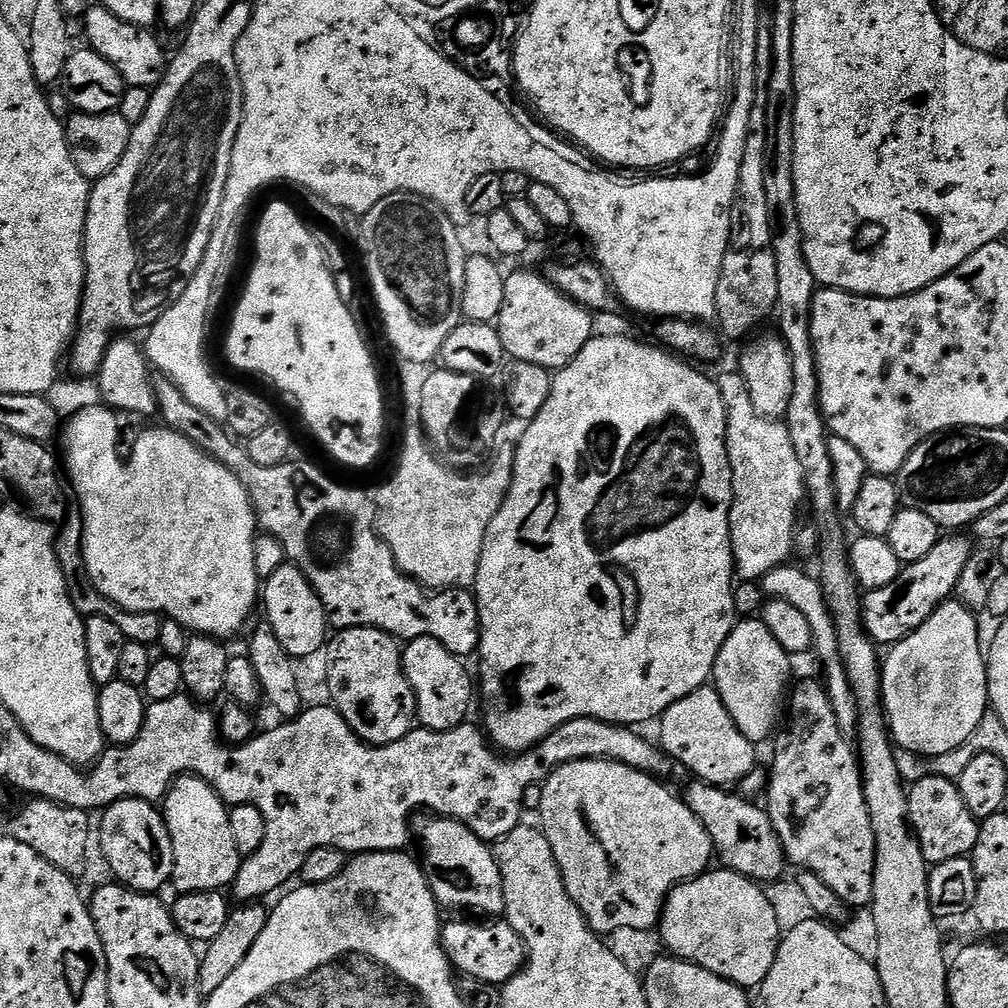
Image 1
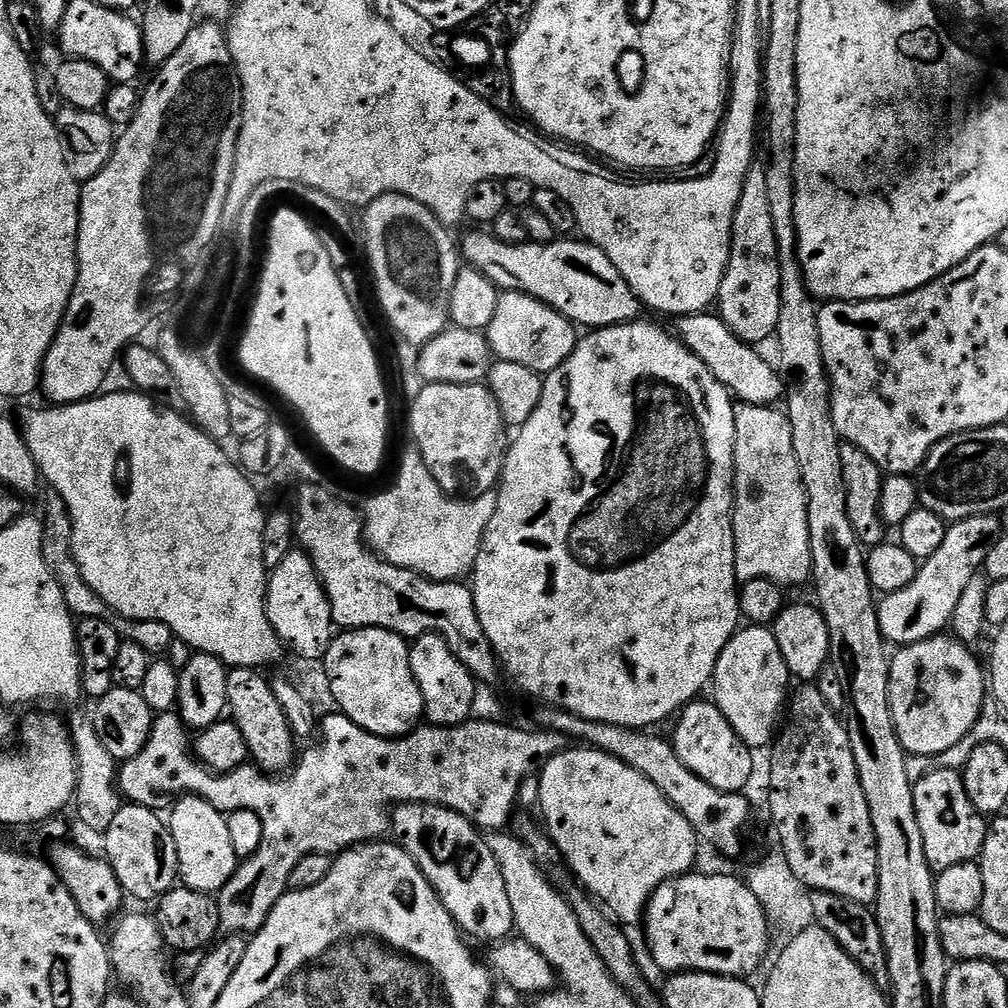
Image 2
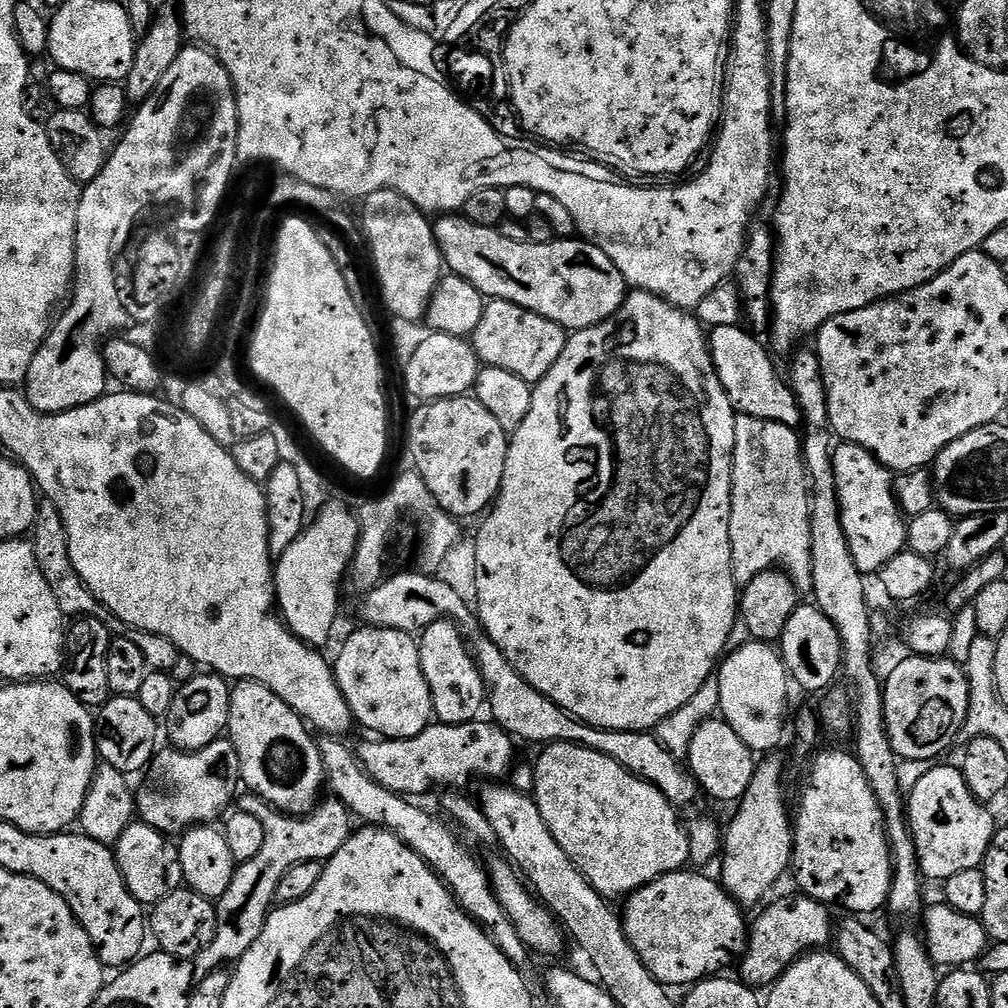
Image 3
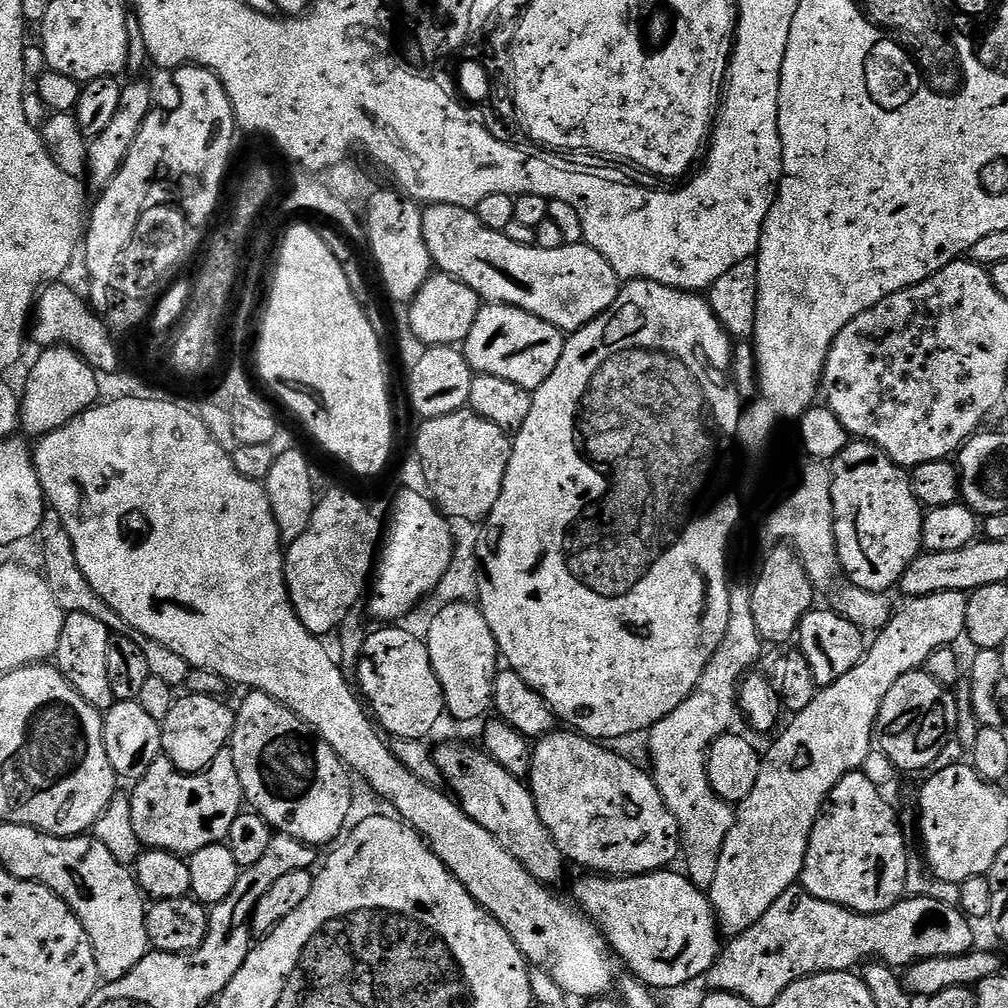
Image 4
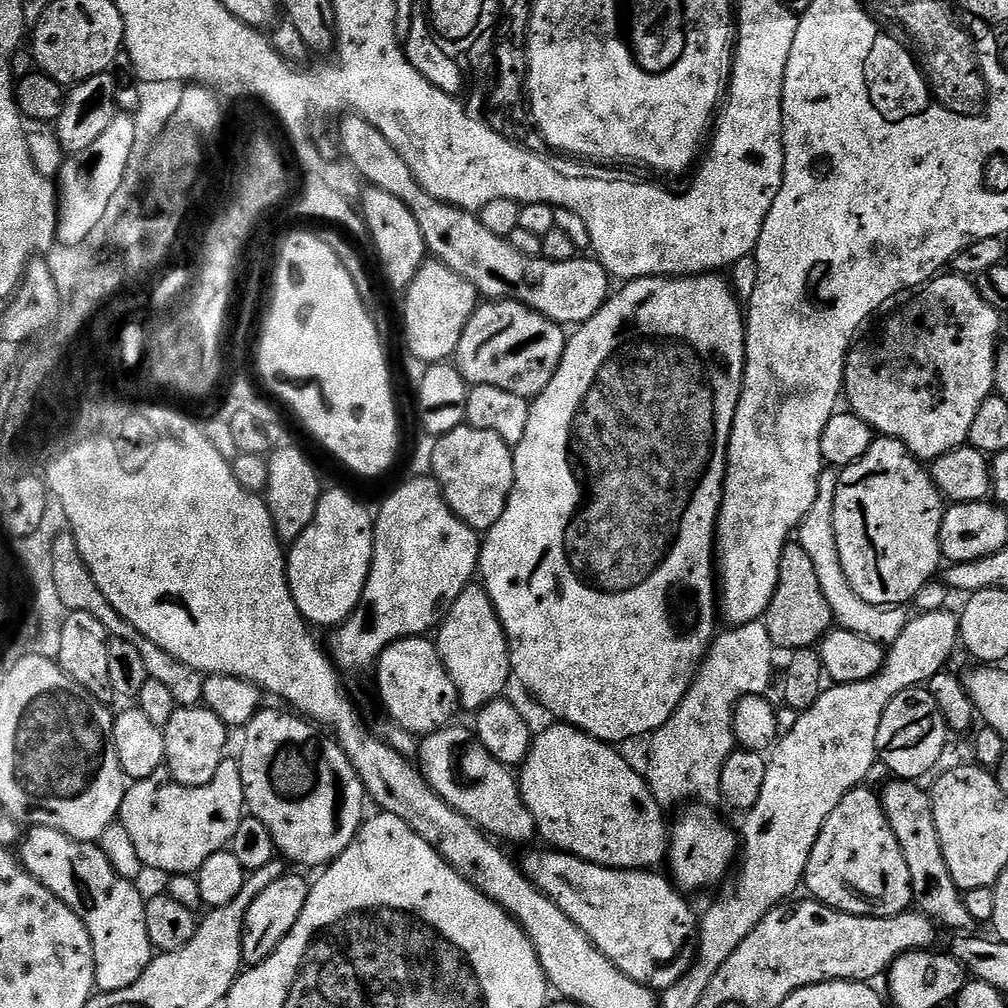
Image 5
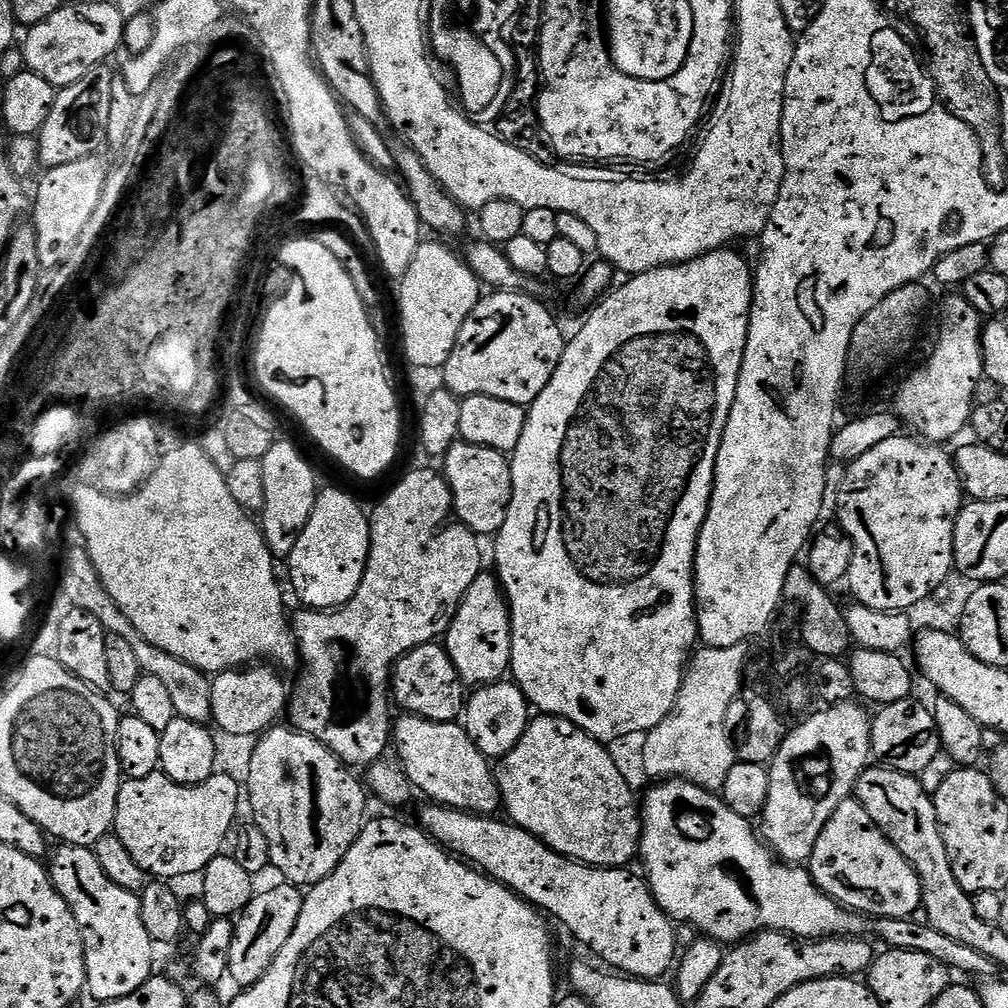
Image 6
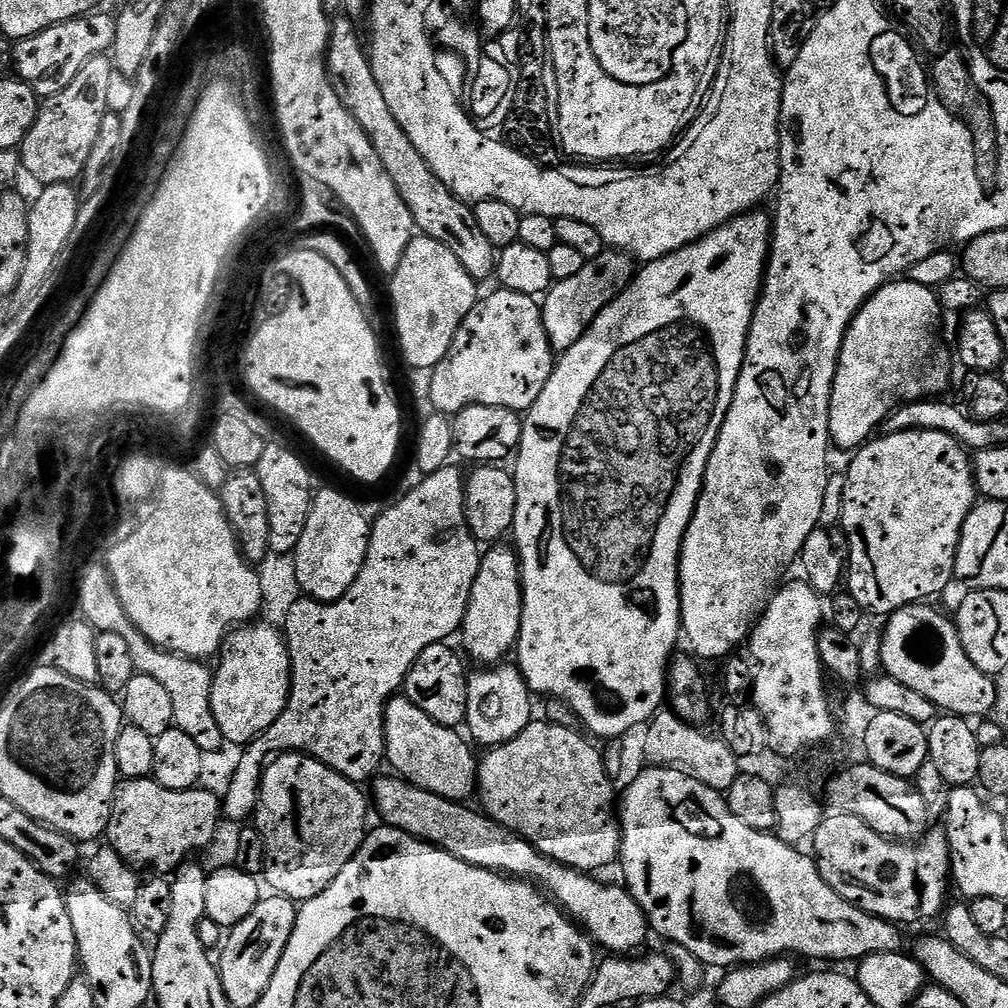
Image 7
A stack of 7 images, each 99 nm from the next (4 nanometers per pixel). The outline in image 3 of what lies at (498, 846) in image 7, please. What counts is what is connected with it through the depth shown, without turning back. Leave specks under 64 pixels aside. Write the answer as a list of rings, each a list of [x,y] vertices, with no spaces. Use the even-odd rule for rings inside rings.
[[[681,870],[679,872],[671,872],[662,878],[658,878],[654,882],[650,882],[644,888],[640,888],[637,892],[633,892],[627,897],[625,908],[622,908],[622,921],[624,924],[624,933],[630,942],[630,946],[634,946],[634,950],[638,954],[638,958],[642,958],[642,962],[650,970],[650,974],[654,974],[654,978],[659,980],[665,986],[673,986],[672,984],[684,984],[683,986],[691,986],[705,978],[715,977],[728,963],[739,961],[743,957],[744,952],[748,949],[748,933],[750,931],[749,921],[744,921],[745,909],[737,904],[723,886],[719,879],[711,880],[708,876],[699,876],[696,872],[688,872],[689,870]]]

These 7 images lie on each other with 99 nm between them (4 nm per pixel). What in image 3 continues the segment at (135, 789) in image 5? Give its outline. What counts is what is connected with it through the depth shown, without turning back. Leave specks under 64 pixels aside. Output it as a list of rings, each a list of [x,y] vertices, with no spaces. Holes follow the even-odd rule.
[[[215,740],[197,752],[165,748],[165,752],[164,749],[157,751],[152,757],[150,772],[156,775],[156,781],[142,789],[140,796],[138,792],[139,819],[165,834],[183,834],[190,828],[219,821],[229,811],[228,803],[237,799],[236,787],[239,789],[242,784],[238,750],[234,750],[231,740]]]

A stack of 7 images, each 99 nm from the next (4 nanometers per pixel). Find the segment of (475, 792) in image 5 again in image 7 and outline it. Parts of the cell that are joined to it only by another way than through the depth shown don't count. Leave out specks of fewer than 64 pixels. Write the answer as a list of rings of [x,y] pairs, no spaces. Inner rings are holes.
[[[403,694],[393,696],[384,706],[384,751],[387,763],[392,763],[391,771],[422,790],[464,802],[478,788],[478,756],[472,753],[473,745],[460,734],[455,728],[434,722],[430,714],[418,710]]]

